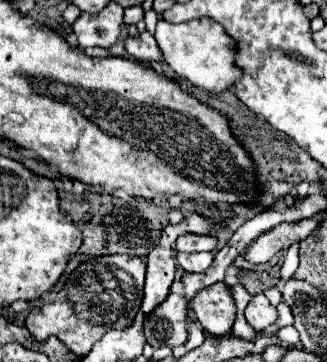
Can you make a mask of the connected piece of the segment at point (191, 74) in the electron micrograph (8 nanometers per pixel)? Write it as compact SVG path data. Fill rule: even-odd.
M197 18L183 24L171 24L167 20L157 22L155 38L159 50L163 52L163 62L181 78L189 80L193 86L203 88L211 94L221 94L231 88L233 82L241 76L239 68L235 68L235 44L227 38L225 28L211 18Z

